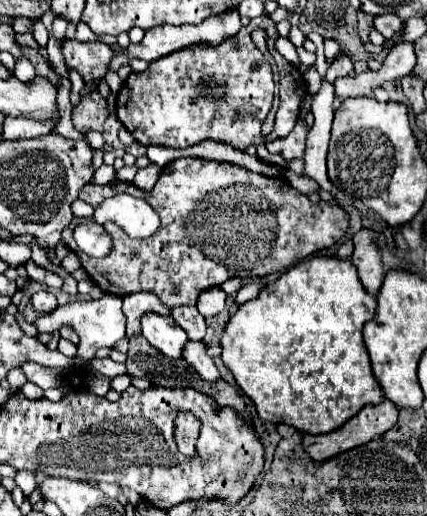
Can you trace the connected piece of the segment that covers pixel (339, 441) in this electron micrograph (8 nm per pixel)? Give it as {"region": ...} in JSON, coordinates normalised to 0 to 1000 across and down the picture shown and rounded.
{"region":[[[899,775],[890,783],[862,783],[857,791],[848,791],[848,798],[838,798],[829,810],[820,810],[820,818],[810,818],[801,829],[782,833],[782,837],[768,837],[768,841],[745,841],[745,845],[731,845],[731,841],[717,841],[712,845],[712,872],[745,895],[754,891],[768,891],[796,876],[810,876],[820,868],[834,868],[834,864],[848,864],[857,857],[867,857],[871,849],[881,845],[895,845],[899,837],[909,837],[932,814],[932,791],[923,779],[913,775]]]}

